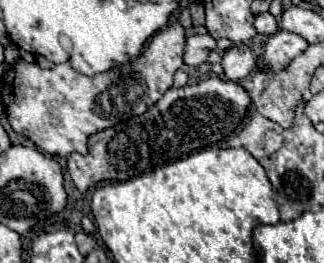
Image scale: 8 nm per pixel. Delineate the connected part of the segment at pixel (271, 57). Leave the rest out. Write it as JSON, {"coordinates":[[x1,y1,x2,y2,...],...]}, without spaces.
{"coordinates":[[278,30,264,44,264,60,268,62,266,70,274,70,274,72,282,70,284,66,288,66,292,58,302,54,306,48,308,48,308,42,302,36,294,32]]}

